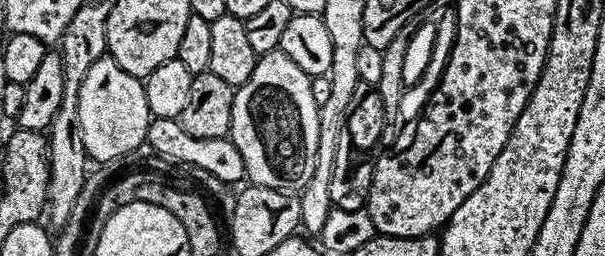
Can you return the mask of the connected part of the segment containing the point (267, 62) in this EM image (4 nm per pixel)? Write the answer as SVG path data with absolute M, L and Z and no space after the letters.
M279 51L274 53L265 53L257 60L254 71L250 74L250 79L246 79L246 83L242 83L234 92L234 107L232 108L232 132L230 139L234 143L234 147L238 147L239 153L242 155L242 163L247 180L253 185L261 185L262 187L270 187L271 189L287 189L289 191L299 191L306 187L306 183L310 183L310 175L314 175L314 159L318 155L318 115L320 107L314 103L314 91L312 90L312 78L306 75L306 71L302 71L302 67L298 67L284 53Z

